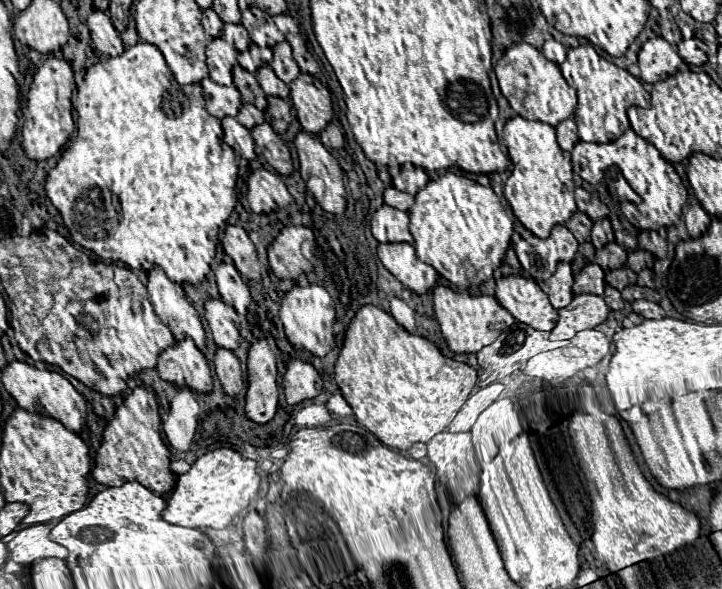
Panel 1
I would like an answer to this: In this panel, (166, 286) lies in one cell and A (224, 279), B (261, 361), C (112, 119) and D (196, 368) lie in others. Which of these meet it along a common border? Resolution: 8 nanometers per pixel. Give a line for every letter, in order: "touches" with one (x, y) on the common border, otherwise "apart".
A: apart
B: apart
C: touches (165, 274)
D: touches (193, 342)

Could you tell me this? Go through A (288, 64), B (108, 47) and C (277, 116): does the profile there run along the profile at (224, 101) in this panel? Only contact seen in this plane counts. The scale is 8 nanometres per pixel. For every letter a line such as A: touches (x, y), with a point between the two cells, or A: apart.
A: apart
B: apart
C: apart

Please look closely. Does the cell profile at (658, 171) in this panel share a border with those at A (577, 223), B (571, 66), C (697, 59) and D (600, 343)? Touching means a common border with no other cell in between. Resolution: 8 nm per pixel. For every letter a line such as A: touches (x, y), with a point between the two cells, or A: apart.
A: apart
B: touches (604, 142)
C: apart
D: apart

